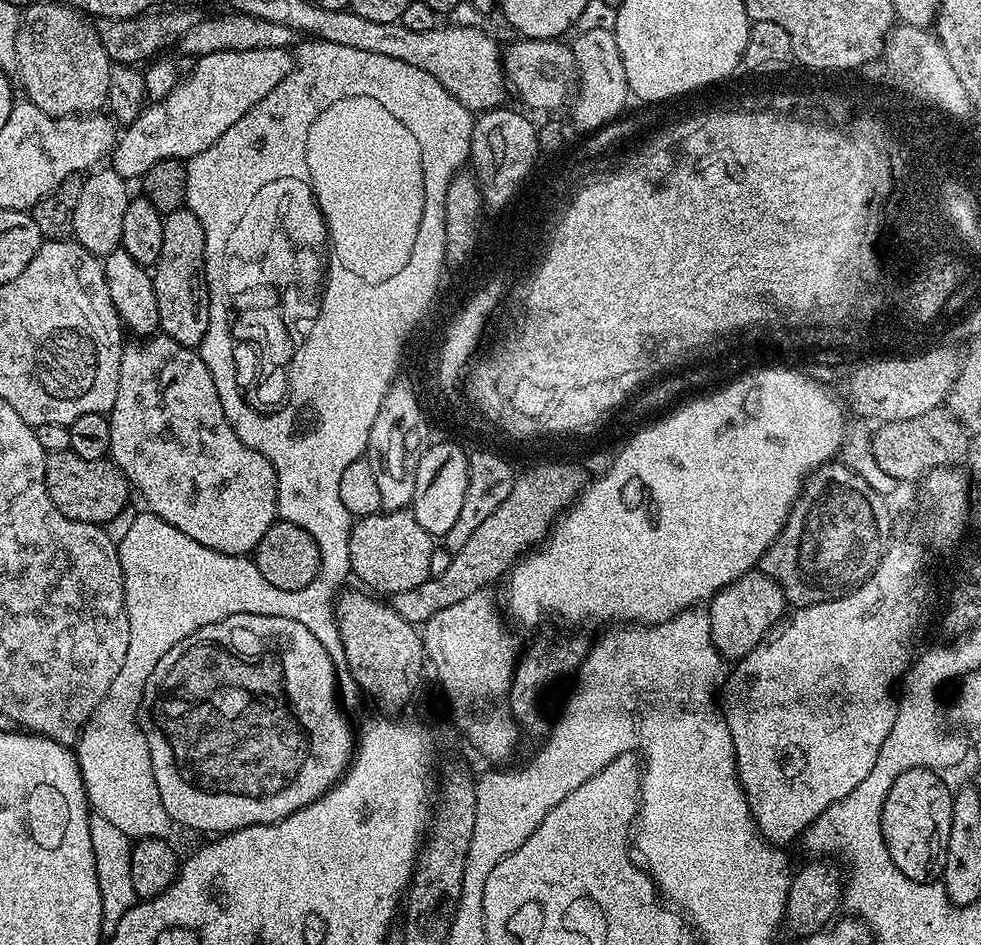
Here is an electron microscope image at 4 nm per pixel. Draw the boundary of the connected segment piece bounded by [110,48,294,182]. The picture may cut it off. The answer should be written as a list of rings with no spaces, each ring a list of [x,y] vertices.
[[[255,48],[245,52],[206,54],[199,57],[195,64],[196,69],[188,77],[185,75],[164,101],[149,103],[140,117],[119,133],[116,146],[110,153],[110,167],[113,172],[124,177],[125,181],[132,182],[135,176],[136,179],[143,178],[150,166],[163,160],[187,162],[218,142],[218,138],[222,138],[222,134],[226,134],[226,130],[230,130],[230,126],[234,126],[238,118],[242,118],[258,101],[266,98],[266,94],[270,94],[270,90],[274,90],[274,86],[278,86],[278,82],[282,82],[282,78],[292,72],[294,56],[286,48]]]

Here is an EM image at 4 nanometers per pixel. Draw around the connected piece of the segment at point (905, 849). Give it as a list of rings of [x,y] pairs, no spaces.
[[[915,768],[902,774],[890,786],[882,806],[882,838],[894,866],[914,882],[936,882],[944,875],[946,854],[950,846],[953,789],[944,785],[939,771]]]

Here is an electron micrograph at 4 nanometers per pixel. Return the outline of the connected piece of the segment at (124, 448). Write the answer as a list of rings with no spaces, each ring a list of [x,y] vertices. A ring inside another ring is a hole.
[[[163,334],[147,337],[148,344],[143,348],[143,343],[125,343],[122,362],[120,363],[120,377],[118,378],[118,394],[114,398],[114,406],[108,416],[110,422],[110,459],[117,468],[123,472],[133,489],[140,491],[140,496],[145,500],[147,511],[153,512],[158,518],[164,519],[170,526],[177,527],[182,534],[192,538],[202,546],[210,550],[220,551],[222,554],[245,556],[255,553],[258,542],[266,530],[276,523],[278,513],[276,510],[276,471],[274,466],[258,450],[246,446],[242,438],[238,438],[236,431],[230,426],[226,418],[226,410],[222,410],[222,398],[218,398],[218,386],[214,386],[214,378],[210,378],[210,370],[206,362],[200,357],[199,351],[195,348],[187,348],[174,338]]]

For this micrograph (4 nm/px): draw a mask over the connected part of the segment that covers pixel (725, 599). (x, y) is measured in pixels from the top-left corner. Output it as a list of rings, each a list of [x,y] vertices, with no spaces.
[[[753,570],[742,574],[730,586],[717,592],[707,605],[710,634],[714,646],[725,661],[740,660],[765,636],[771,628],[786,615],[786,601],[778,582],[774,582],[765,572]]]

